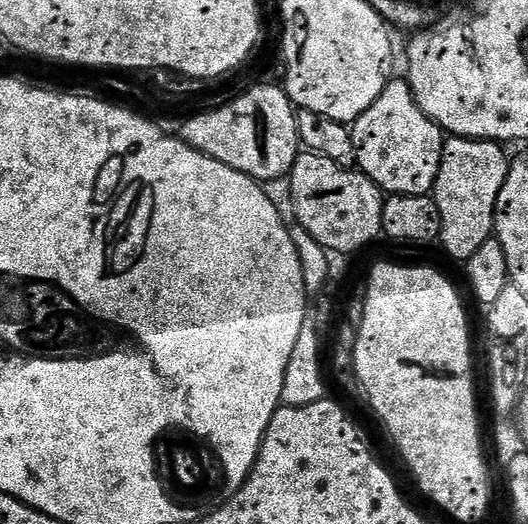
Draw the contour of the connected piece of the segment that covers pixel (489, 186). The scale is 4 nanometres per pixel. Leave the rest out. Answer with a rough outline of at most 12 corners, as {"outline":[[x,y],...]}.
{"outline":[[447,137],[432,197],[458,264],[494,234],[511,159]]}

